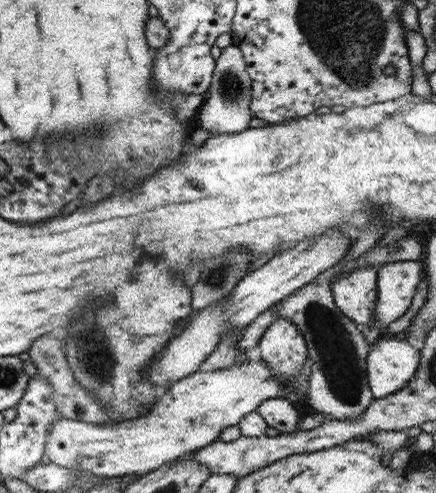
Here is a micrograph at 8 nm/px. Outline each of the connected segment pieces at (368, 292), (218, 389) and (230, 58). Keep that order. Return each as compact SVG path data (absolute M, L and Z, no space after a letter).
M370 267L349 270L330 286L337 308L360 328L371 326L376 304L376 270Z
M245 360L232 368L217 371L197 371L191 373L169 386L161 398L151 406L151 410L133 420L109 422L103 425L57 417L47 435L43 454L49 462L57 466L74 470L87 470L98 477L117 477L122 475L144 475L159 468L162 464L173 461L185 454L207 446L219 436L221 430L236 425L245 414L255 411L268 398L281 396L281 384L272 382L269 366L261 360Z
M228 45L220 50L219 57L215 60L215 67L211 73L211 82L207 87L204 100L195 114L194 127L209 132L209 136L219 134L235 134L249 128L251 111L251 79L245 70L242 52L235 45Z

